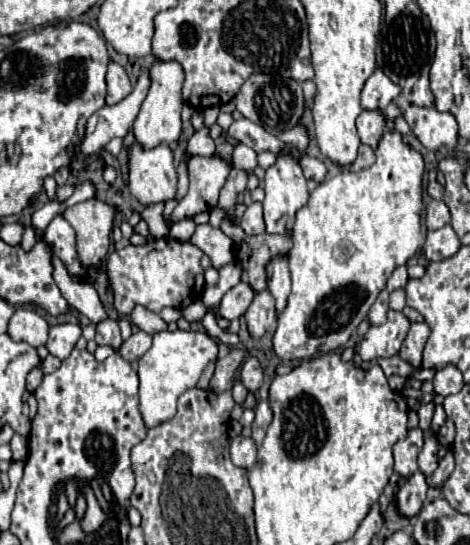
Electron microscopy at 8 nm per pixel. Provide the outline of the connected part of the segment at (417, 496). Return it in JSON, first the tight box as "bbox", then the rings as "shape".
{"bbox":[397,472,427,518],"shape":[[[415,472],[407,478],[407,482],[403,484],[403,488],[397,494],[397,508],[403,516],[413,518],[415,514],[419,514],[423,500],[425,500],[425,492],[427,492],[427,482],[425,482],[425,474],[423,472]]]}

